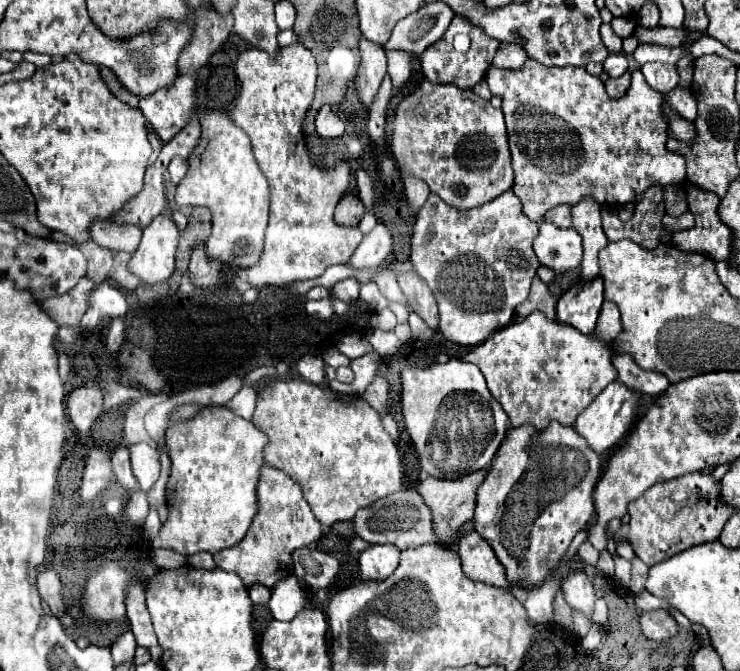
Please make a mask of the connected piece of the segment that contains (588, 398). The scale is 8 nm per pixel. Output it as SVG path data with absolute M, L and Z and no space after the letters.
M534 311L522 321L514 321L494 331L484 343L476 345L464 357L464 361L480 367L492 397L508 413L512 427L530 423L540 431L544 431L550 421L574 425L576 417L584 411L584 407L588 407L596 399L596 395L618 375L612 365L612 349L606 341L600 341L594 335L584 335L572 325L560 325L560 321L550 321L542 311Z

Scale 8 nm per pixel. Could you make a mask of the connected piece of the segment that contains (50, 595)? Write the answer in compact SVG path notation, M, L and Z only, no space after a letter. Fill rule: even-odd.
M46 569L46 571L38 573L38 591L40 591L40 597L48 603L48 607L52 609L52 613L56 617L66 613L66 605L62 601L60 589L62 589L62 581L60 581L60 577L52 569Z

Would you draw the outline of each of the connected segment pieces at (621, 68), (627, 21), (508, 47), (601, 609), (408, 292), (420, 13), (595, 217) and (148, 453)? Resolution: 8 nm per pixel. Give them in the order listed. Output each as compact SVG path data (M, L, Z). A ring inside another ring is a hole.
M612 53L606 61L604 61L604 71L608 73L608 77L620 77L622 73L626 73L628 61L622 53Z
M614 17L610 25L612 25L612 29L618 37L626 39L626 37L632 35L632 31L636 27L636 17Z
M500 43L496 57L494 57L494 67L500 69L520 69L528 61L528 55L524 53L522 45L518 43Z
M604 599L596 601L596 609L594 609L594 615L592 615L592 621L594 621L594 625L604 625L608 621L608 607L606 607Z
M412 271L398 275L398 285L404 291L410 307L424 319L424 323L432 331L438 331L438 307L428 285L420 281L420 277L416 277L416 273Z
M426 1L416 13L404 17L392 31L384 49L402 49L420 55L426 47L440 41L452 21L452 9L442 1Z
M584 197L572 207L574 229L584 239L584 259L580 265L584 279L598 277L598 251L608 243L608 239L602 231L600 209L602 209L600 203L596 205L596 201L592 197Z
M148 443L130 445L130 463L132 463L134 477L140 483L140 489L148 491L160 475L160 463L158 463L156 449Z

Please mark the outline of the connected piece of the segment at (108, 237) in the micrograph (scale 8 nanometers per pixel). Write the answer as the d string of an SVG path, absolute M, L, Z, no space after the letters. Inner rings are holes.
M94 221L88 229L88 235L94 243L108 247L112 251L134 253L140 245L142 231L136 225L118 225L114 221Z

